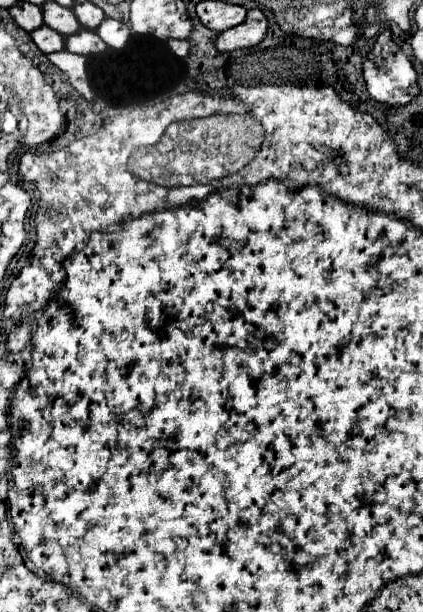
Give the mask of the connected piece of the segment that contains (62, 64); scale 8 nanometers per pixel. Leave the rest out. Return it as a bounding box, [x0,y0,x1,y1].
[48,52,94,100]

